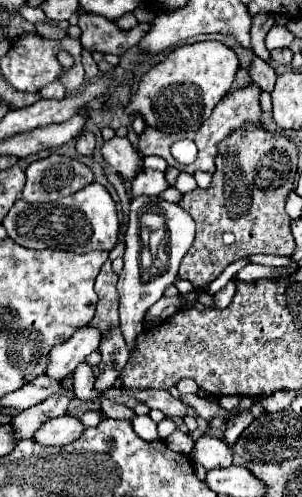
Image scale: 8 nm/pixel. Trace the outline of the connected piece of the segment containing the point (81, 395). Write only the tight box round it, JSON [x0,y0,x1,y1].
[73,363,99,401]

